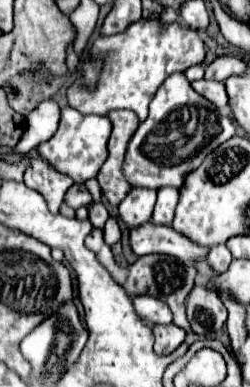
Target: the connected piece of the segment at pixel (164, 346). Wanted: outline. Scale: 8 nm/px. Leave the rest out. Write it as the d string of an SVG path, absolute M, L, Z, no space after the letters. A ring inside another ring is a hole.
M174 323L170 325L154 325L152 327L154 331L154 351L158 355L170 355L186 337L186 331L176 327Z

